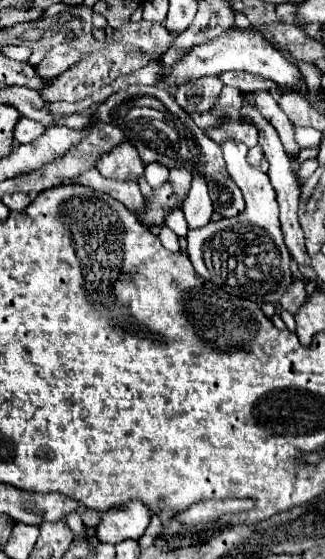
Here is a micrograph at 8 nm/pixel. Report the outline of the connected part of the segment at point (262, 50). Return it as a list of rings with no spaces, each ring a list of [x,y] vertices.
[[[250,25],[246,29],[234,27],[234,29],[226,29],[226,33],[222,33],[222,37],[216,37],[214,41],[202,43],[198,47],[194,47],[176,67],[174,67],[174,81],[176,85],[182,85],[190,79],[196,77],[204,77],[204,75],[218,75],[222,71],[248,71],[260,77],[266,77],[282,87],[286,85],[296,85],[300,71],[282,57],[282,53],[270,43],[266,41],[266,37],[260,33],[260,29],[256,25]]]

